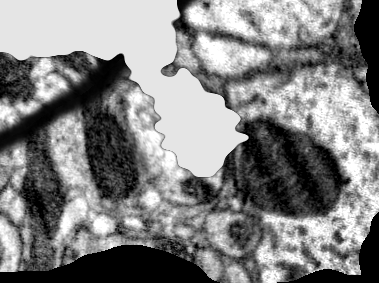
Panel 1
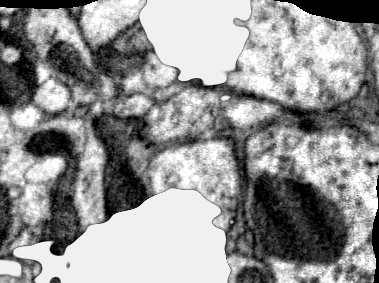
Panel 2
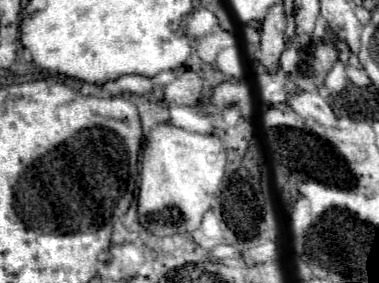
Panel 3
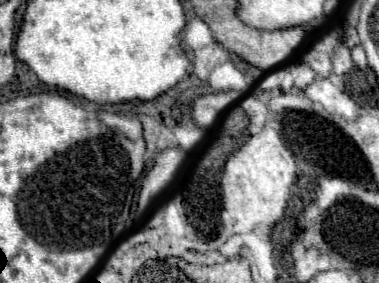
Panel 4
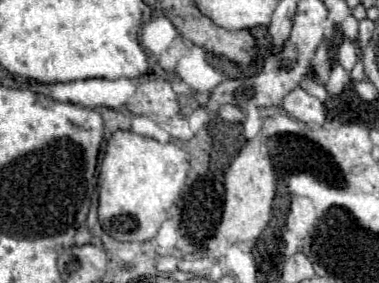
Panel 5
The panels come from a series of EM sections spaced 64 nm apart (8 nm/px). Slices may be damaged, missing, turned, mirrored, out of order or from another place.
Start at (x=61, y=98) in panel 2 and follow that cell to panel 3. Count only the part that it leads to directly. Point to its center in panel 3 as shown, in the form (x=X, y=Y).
(x=310, y=105)

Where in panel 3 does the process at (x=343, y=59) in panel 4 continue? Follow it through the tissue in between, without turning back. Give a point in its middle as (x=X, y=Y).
(x=336, y=81)

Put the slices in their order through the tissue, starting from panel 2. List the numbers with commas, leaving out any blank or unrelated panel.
2, 1, 5, 3, 4

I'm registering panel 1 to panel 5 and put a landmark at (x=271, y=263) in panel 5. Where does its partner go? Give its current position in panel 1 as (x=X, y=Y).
(x=37, y=208)

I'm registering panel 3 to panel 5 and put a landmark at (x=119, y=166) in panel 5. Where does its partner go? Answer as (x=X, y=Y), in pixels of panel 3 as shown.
(x=159, y=156)

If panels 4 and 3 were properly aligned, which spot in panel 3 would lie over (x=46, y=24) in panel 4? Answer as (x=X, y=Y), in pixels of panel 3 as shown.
(x=57, y=11)

